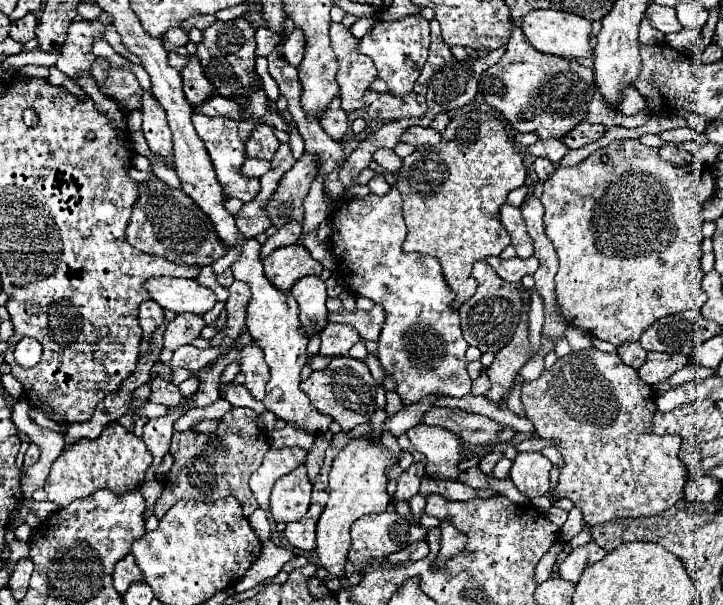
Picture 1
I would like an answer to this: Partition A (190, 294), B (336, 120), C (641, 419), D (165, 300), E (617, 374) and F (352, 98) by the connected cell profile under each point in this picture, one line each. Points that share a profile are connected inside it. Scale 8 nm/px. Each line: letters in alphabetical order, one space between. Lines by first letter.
A D
B
C E
F

